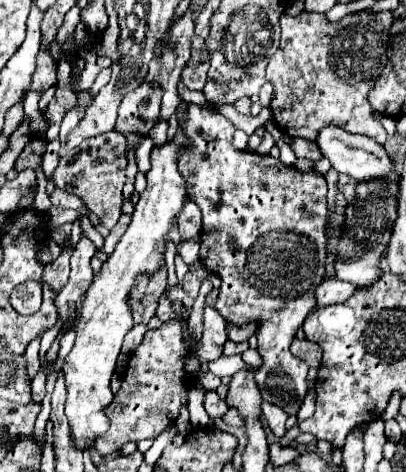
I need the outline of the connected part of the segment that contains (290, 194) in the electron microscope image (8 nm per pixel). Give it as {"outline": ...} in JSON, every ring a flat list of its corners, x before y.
{"outline":[[188,106,182,130,192,144,190,150,178,156,178,166,188,186,188,198,200,206,204,222,200,232,200,260,222,280,216,310,227,323,235,326,245,326,252,318,260,322,258,348,262,366,254,368,254,380,262,392,262,398,282,408,288,416,296,416,308,394,308,364,292,356,290,342,294,340,296,330,304,324,306,316,314,310,314,292,324,280,328,216,326,180,322,174,300,172,294,166,284,166,270,154,262,156,236,150,232,146,234,126,222,114,214,114,202,106]]}

